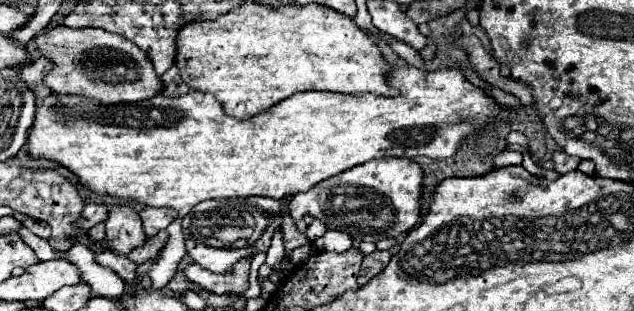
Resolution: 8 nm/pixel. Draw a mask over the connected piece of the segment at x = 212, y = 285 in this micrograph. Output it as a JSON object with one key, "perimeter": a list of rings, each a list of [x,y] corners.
{"perimeter":[[[239,260],[239,264],[235,264],[231,272],[215,274],[195,264],[189,264],[185,268],[185,276],[193,284],[199,284],[201,288],[213,294],[243,294],[249,288],[249,266],[251,266],[251,260]]]}

